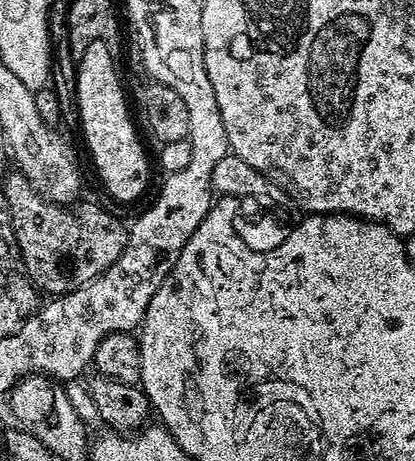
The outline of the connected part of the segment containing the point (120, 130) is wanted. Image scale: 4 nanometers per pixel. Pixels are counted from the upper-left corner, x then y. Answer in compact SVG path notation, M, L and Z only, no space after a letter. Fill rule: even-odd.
M98 40L85 49L85 54L77 57L79 123L104 190L113 199L127 204L147 188L147 152L135 133L135 124L127 109L127 96L123 93L123 84L115 69L115 56L111 52L114 52L112 45Z

